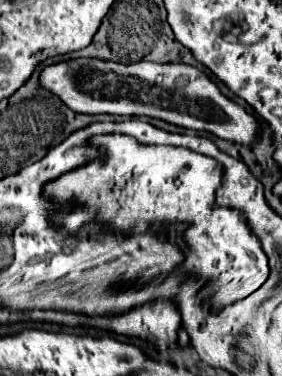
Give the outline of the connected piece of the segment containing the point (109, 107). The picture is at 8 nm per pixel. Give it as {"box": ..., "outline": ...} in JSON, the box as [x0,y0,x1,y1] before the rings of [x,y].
{"box":[40,58,258,144],"outline":[[[78,58],[46,66],[40,84],[62,98],[62,102],[80,114],[116,114],[150,116],[168,124],[210,132],[218,138],[250,144],[256,140],[258,122],[236,102],[220,94],[218,86],[198,68],[186,64],[118,64],[92,58]]]}

